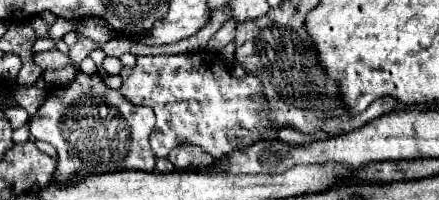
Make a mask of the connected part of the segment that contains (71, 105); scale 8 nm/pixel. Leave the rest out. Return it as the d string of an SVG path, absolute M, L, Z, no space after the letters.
M80 72L68 86L64 88L52 88L48 90L48 96L36 116L28 120L28 128L34 140L44 140L52 144L58 152L58 168L54 172L54 178L60 182L68 182L76 174L88 174L88 172L118 172L120 168L138 168L144 172L154 170L154 152L148 144L148 136L152 134L152 128L156 124L152 108L134 106L124 96L120 96L118 90L108 88L98 74L84 74Z

